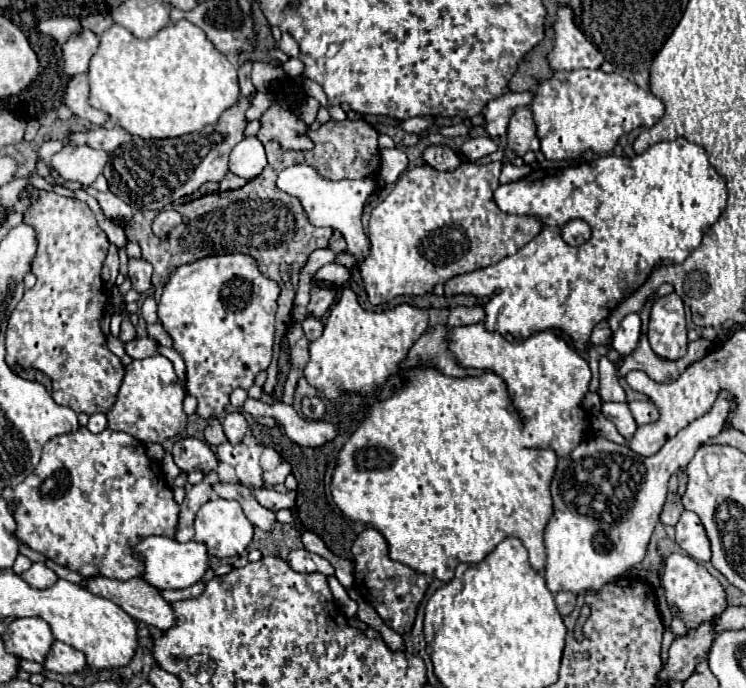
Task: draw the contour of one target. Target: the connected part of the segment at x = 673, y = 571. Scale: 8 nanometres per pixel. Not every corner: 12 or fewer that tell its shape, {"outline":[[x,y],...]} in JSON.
{"outline":[[689,555],[667,557],[663,589],[687,629],[725,609],[725,591]]}

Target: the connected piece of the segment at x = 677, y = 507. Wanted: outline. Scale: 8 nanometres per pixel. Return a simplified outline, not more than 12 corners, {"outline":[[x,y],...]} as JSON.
{"outline":[[677,475],[669,479],[667,501],[661,511],[663,525],[675,525],[683,513],[677,493]]}

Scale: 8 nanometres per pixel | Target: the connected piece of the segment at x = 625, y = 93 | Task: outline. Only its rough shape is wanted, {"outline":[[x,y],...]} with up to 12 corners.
{"outline":[[601,69],[553,71],[531,101],[541,153],[609,153],[665,105]]}

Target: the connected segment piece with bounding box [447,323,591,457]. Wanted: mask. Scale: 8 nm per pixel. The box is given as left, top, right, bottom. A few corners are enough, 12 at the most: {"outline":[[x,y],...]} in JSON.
{"outline":[[451,327],[461,367],[507,383],[523,447],[587,437],[591,369],[557,331]]}

